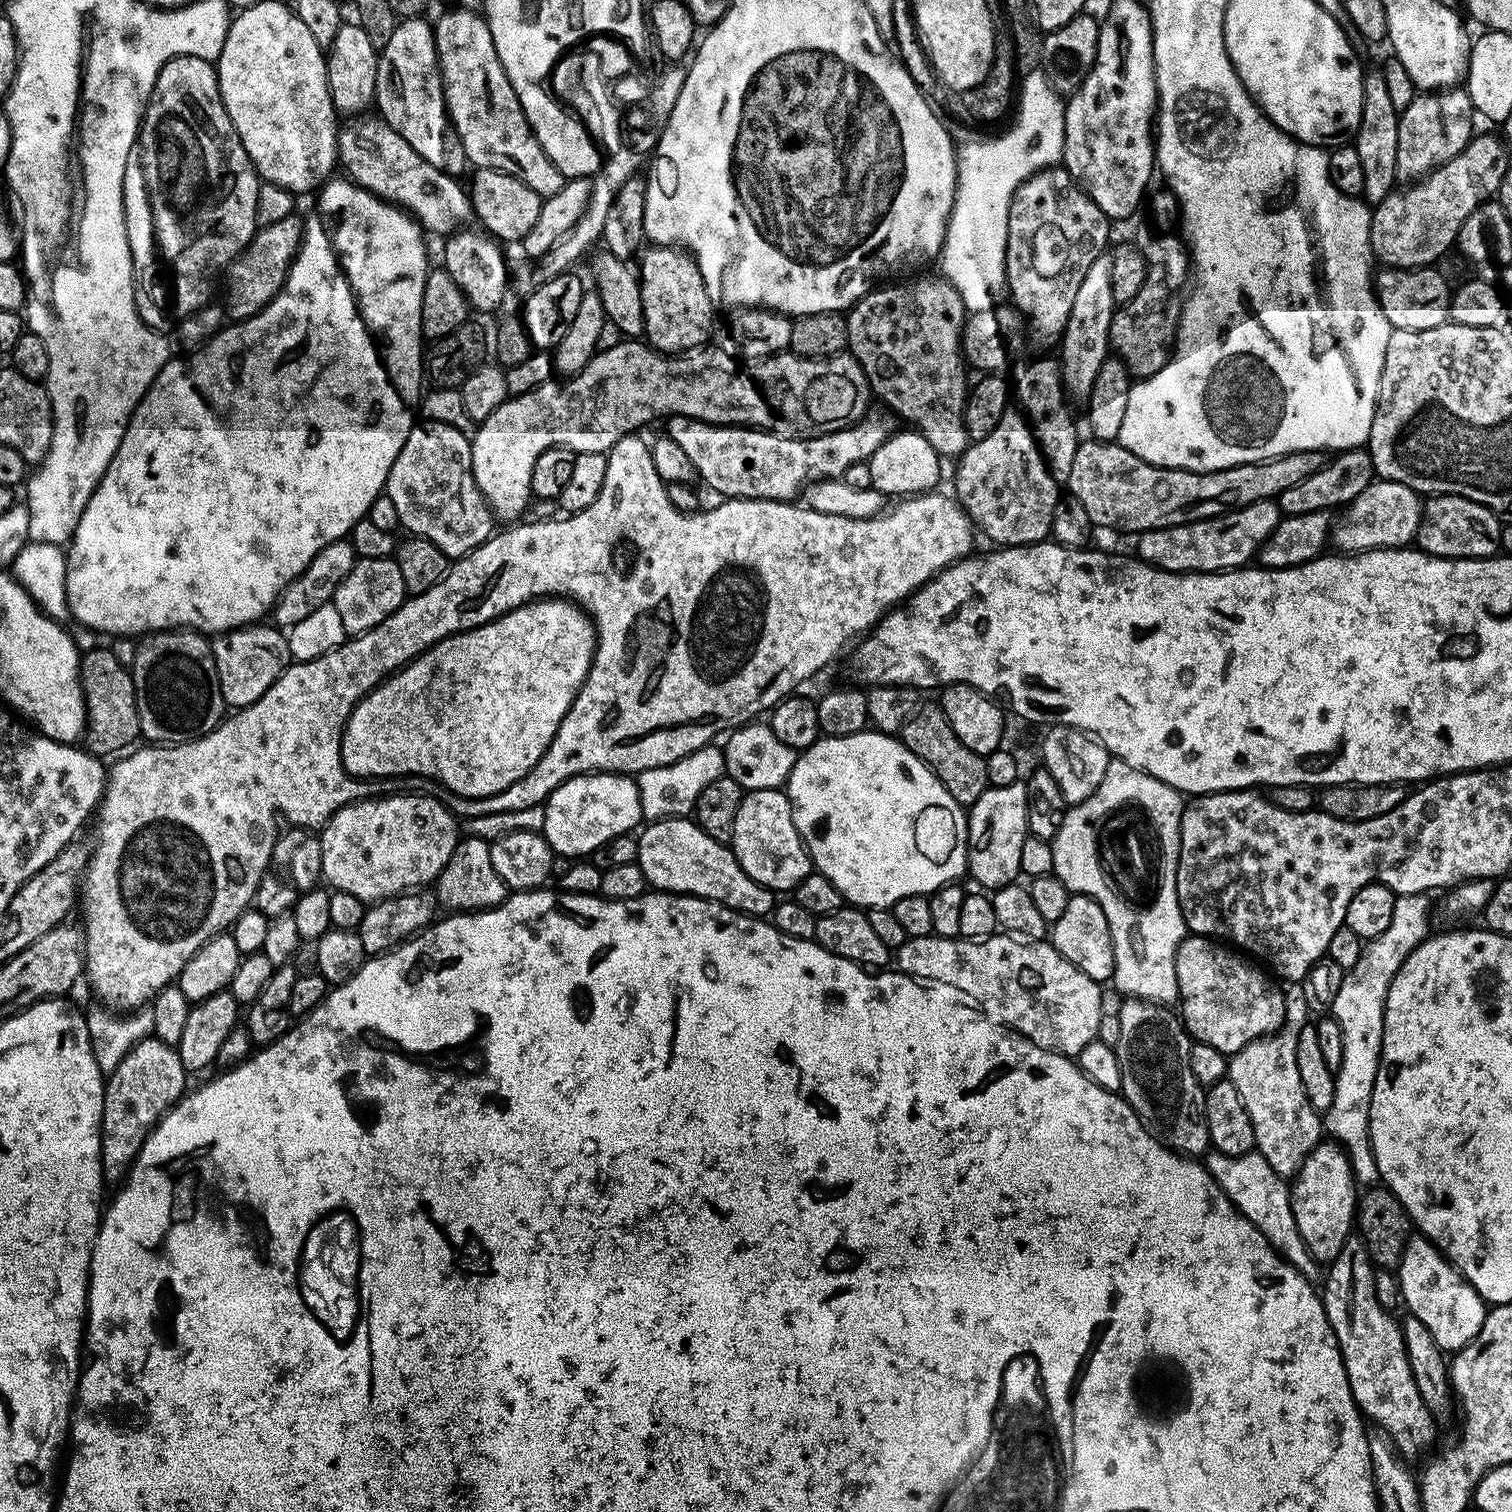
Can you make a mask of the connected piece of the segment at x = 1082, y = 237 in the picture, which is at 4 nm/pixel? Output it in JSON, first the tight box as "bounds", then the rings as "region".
{"bounds":[1006,166,1109,340],"region":[[[1063,166],[1043,168],[1016,188],[1008,215],[1006,288],[1016,311],[1030,321],[1031,335],[1040,340],[1063,337],[1086,270],[1109,247],[1108,227],[1108,216]]]}

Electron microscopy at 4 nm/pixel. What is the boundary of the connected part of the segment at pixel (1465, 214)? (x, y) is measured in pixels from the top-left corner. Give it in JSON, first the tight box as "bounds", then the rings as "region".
{"bounds":[1372,135,1510,268],"region":[[[1473,135],[1454,158],[1431,169],[1427,176],[1391,192],[1381,204],[1372,208],[1373,257],[1390,268],[1435,265],[1436,259],[1446,255],[1448,247],[1451,249],[1455,245],[1462,222],[1474,214],[1478,205],[1491,201],[1499,193],[1502,178],[1510,167],[1507,151],[1499,135]]]}

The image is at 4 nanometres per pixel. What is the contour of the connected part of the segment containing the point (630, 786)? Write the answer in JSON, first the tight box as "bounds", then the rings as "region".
{"bounds":[542,772,642,858],"region":[[[590,772],[582,776],[571,776],[550,793],[544,804],[544,830],[542,835],[550,842],[553,852],[573,858],[588,858],[602,842],[615,836],[626,836],[632,827],[642,820],[642,798],[631,775],[618,772]]]}

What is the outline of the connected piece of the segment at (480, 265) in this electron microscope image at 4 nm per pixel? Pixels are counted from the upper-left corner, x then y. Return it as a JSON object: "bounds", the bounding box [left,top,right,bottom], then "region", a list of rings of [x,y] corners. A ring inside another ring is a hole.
{"bounds":[443,226,510,312],"region":[[[468,226],[459,232],[451,233],[443,241],[445,272],[458,282],[462,294],[466,294],[469,309],[476,312],[492,312],[503,305],[505,296],[510,292],[510,276],[508,280],[508,264],[504,261],[504,252],[493,237]],[[476,231],[476,232],[475,232]],[[500,247],[500,248],[499,248]]]}

